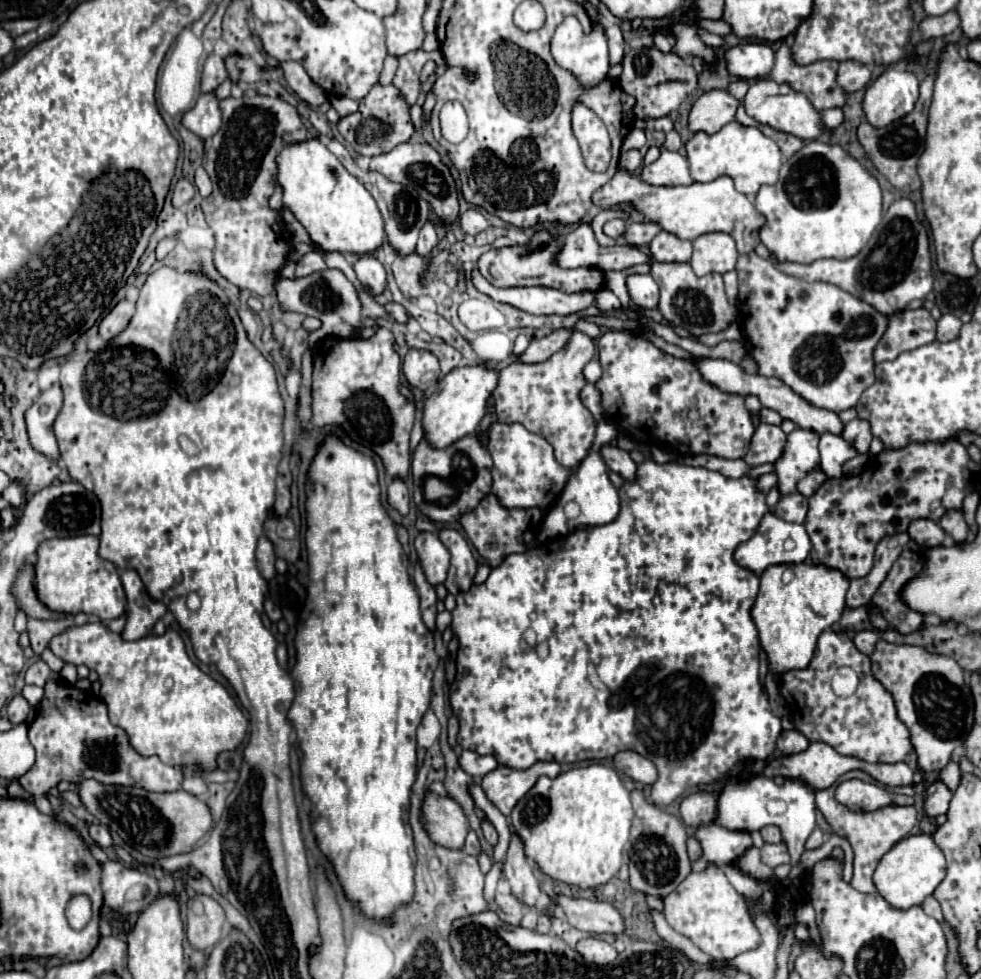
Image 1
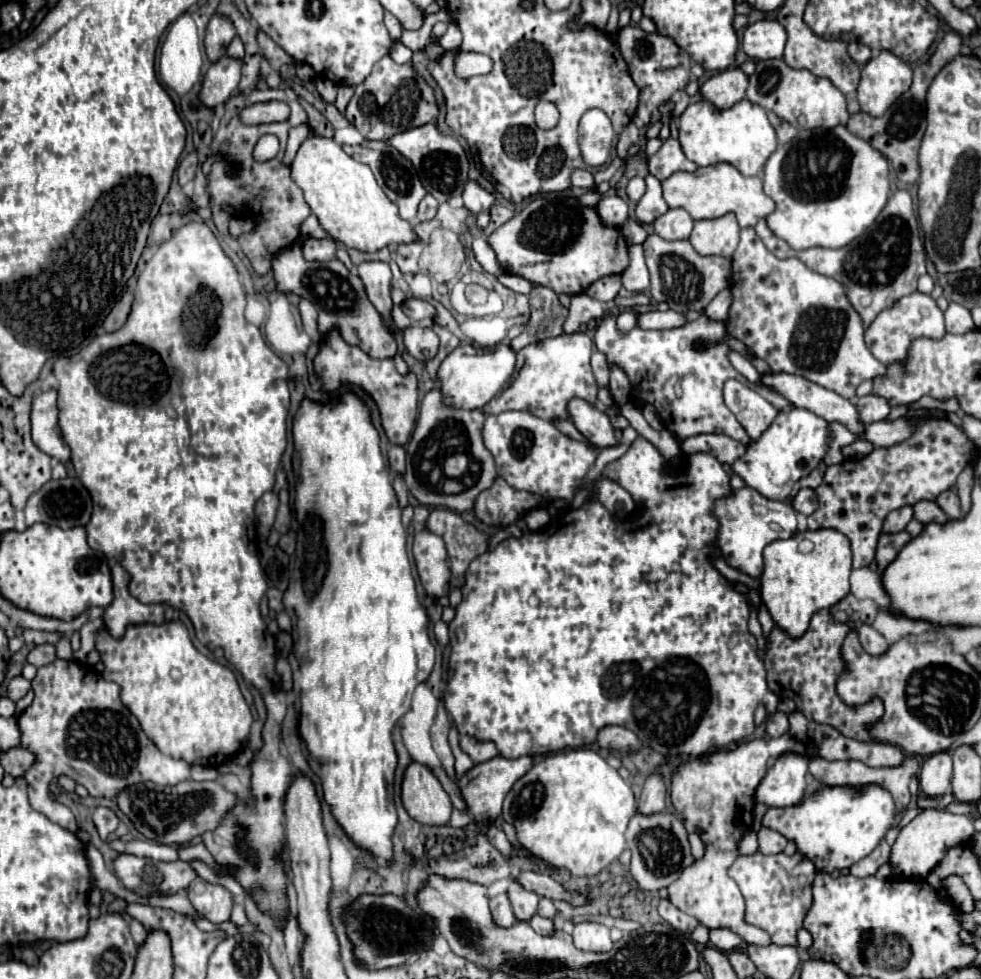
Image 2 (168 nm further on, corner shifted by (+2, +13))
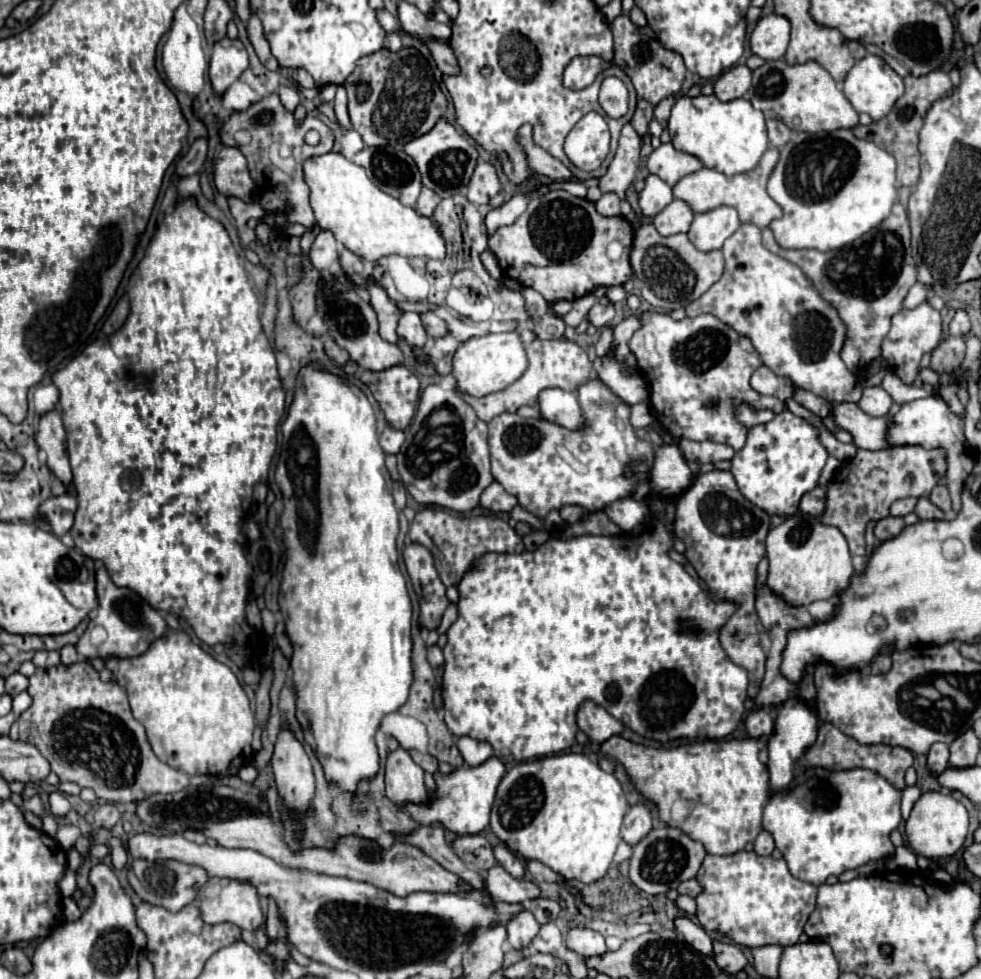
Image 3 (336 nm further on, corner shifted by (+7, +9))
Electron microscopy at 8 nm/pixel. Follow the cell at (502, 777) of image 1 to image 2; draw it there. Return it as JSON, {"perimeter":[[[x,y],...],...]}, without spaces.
{"perimeter":[[[493,757],[485,763],[475,765],[471,771],[467,771],[461,779],[459,779],[459,789],[463,793],[463,799],[467,801],[467,809],[475,815],[477,823],[487,827],[491,825],[499,815],[501,815],[501,805],[503,805],[503,797],[509,793],[511,785],[523,777],[523,773],[527,773],[527,769],[531,769],[531,765],[535,763],[533,757],[519,757],[519,759],[505,759],[505,757]]]}

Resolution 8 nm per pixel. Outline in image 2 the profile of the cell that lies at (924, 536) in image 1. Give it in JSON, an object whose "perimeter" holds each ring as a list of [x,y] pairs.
{"perimeter":[[[919,501],[913,505],[913,517],[927,525],[927,523],[945,523],[947,521],[947,515],[939,509],[937,503],[933,501]]]}

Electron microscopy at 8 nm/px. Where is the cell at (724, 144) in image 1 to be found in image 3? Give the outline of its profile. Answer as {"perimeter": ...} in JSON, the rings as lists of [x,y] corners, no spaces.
{"perimeter":[[[682,95],[672,107],[668,131],[672,137],[672,145],[676,141],[674,147],[678,151],[696,155],[704,163],[704,167],[716,169],[726,175],[736,175],[754,169],[762,153],[768,149],[764,115],[762,111],[754,109],[748,99],[718,101],[718,97],[714,95]]]}

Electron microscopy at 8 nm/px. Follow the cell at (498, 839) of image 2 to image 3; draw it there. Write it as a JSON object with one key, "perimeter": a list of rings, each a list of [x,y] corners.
{"perimeter":[[[496,845],[494,847],[494,857],[514,879],[524,879],[526,877],[526,867],[522,865],[522,859],[516,853],[512,853],[508,847]]]}

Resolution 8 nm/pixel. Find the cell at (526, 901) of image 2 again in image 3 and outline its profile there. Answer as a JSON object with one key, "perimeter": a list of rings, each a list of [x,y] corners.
{"perimeter":[[[522,911],[508,921],[506,929],[508,929],[510,945],[514,949],[526,949],[532,943],[532,939],[538,935],[540,923],[534,919],[530,911]]]}

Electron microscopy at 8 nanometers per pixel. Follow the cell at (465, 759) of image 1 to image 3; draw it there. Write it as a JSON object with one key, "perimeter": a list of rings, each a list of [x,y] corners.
{"perimeter":[[[460,737],[456,745],[458,745],[466,765],[480,765],[492,755],[492,745],[490,743],[474,741],[472,737]]]}

